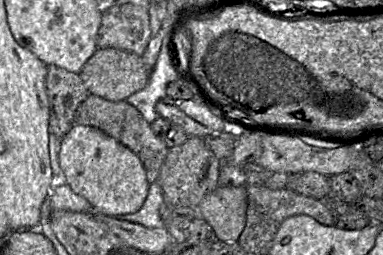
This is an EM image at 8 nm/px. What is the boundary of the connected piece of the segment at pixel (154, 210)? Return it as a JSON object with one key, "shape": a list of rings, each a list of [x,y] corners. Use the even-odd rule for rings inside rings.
{"shape":[[[157,179],[150,184],[143,206],[137,212],[113,217],[118,220],[137,223],[147,228],[164,228],[166,225],[160,215],[160,207],[164,203],[162,187]]]}

